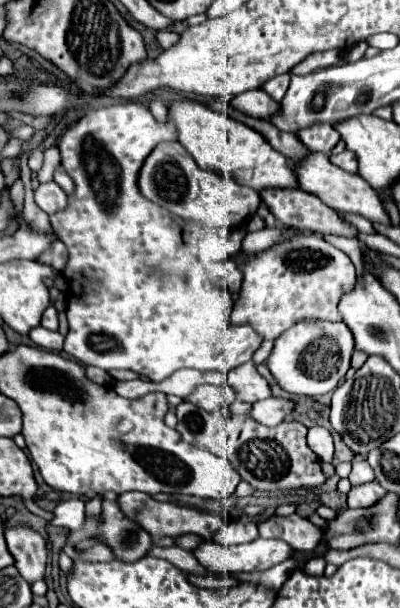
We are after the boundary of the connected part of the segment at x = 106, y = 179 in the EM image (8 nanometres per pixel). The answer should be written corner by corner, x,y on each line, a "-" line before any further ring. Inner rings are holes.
140,103
90,109
58,139
62,167
76,187
74,193
68,195
66,209
50,215
56,237
68,249
68,263
62,275
70,285
66,307
70,331
64,351
84,365
106,371
130,369
154,383
160,383
184,367
228,373
248,363
262,345
262,335
250,325
232,325
230,321
232,297
236,297
214,281
220,275
218,255
208,253
204,243
203,247
199,246
204,227
154,205
138,189
138,173
144,159
166,139
176,139
174,127
158,123

